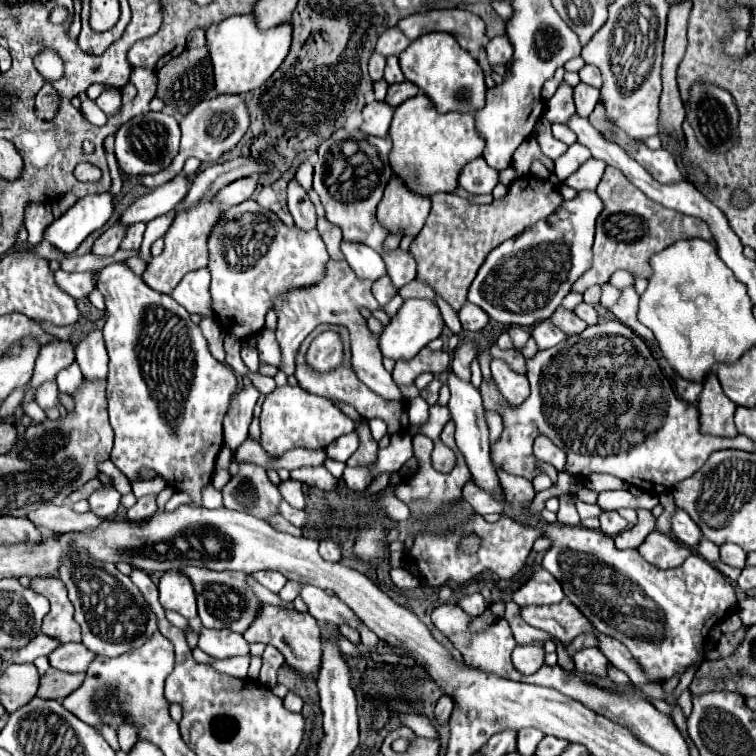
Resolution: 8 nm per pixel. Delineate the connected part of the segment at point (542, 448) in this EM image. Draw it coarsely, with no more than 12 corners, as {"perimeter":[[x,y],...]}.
{"perimeter":[[539,435],[533,444],[538,461],[558,469],[566,455],[548,437]]}

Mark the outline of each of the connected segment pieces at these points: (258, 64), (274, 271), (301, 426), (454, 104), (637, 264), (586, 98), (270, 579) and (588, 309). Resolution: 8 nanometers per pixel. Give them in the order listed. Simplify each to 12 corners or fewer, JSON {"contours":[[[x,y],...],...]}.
{"contours":[[[256,15],[206,31],[216,93],[260,87],[286,59],[292,23]],[[248,199],[210,239],[212,307],[238,339],[324,277],[316,229]],[[278,387],[260,413],[260,445],[324,449],[355,429],[328,399]],[[448,33],[400,53],[400,69],[440,113],[476,113],[480,65]],[[616,167],[596,193],[584,293],[618,269],[650,279],[650,257],[680,239],[710,227],[652,203]],[[586,83],[574,87],[576,113],[588,117],[600,91]],[[256,571],[252,577],[278,593],[286,577],[276,571]],[[580,303],[574,309],[580,319],[588,325],[600,321],[600,313],[594,305]]]}

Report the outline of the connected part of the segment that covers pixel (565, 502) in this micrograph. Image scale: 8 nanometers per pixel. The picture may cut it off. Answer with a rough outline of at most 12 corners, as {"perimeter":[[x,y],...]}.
{"perimeter":[[572,493],[558,495],[558,521],[580,525]]}

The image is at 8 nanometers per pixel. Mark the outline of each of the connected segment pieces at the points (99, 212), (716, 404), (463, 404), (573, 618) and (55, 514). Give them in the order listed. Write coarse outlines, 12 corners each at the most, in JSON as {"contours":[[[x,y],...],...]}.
{"contours":[[[112,195],[80,199],[44,231],[70,255],[112,215]],[[714,373],[698,399],[700,431],[736,437],[736,405]],[[448,373],[456,445],[474,483],[502,493],[480,391]],[[568,601],[522,607],[522,619],[568,645],[588,619]],[[48,503],[26,515],[36,527],[56,533],[100,525],[94,513],[74,513]]]}

